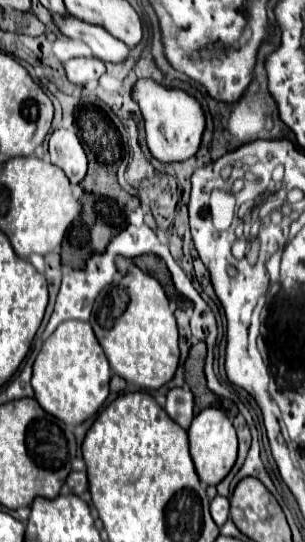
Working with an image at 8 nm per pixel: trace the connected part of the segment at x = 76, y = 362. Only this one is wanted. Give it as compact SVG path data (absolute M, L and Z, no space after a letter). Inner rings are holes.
M69 320L63 322L45 340L33 364L31 386L35 392L35 400L47 414L63 420L65 424L77 426L87 418L91 418L93 414L97 414L97 410L105 402L105 398L109 396L109 378L111 378L109 362L89 322Z

